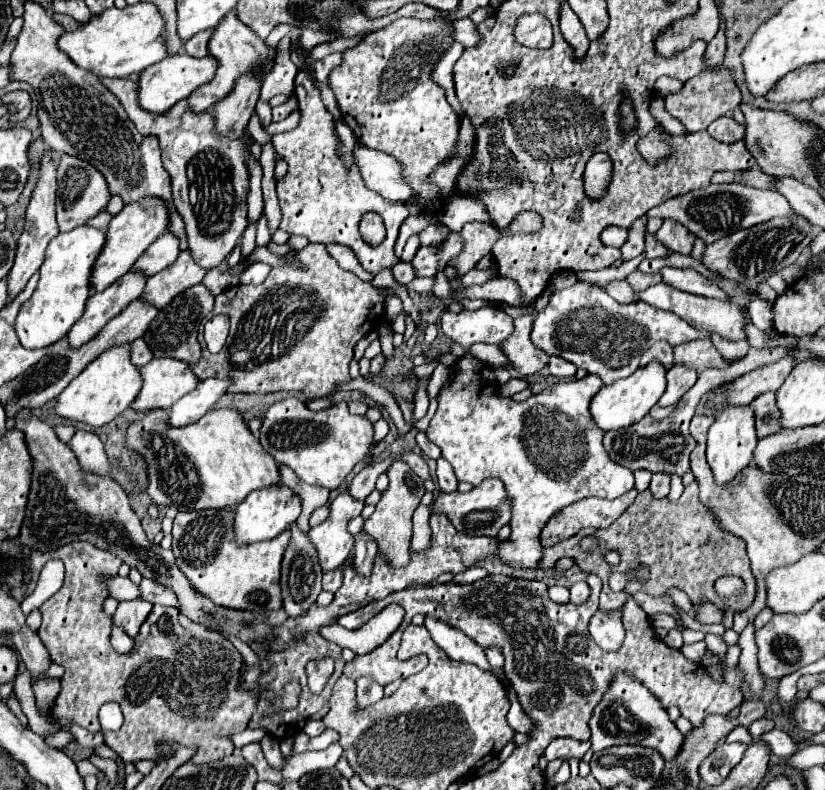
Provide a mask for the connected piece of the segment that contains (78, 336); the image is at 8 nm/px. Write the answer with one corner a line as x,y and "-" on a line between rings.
128,272
104,292
92,294
86,302
84,316
74,324
74,328
68,334
68,344
78,348
90,342
90,338
96,338
98,330
102,330
102,326
106,326
110,318
116,318
128,306
130,300
142,294
144,284
146,278
142,274

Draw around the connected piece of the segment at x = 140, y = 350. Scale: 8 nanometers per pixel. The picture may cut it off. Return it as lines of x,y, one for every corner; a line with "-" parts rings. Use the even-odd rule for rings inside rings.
136,338
132,344
130,344
130,360
134,362
134,366
142,368
146,366
150,360
152,360
152,352
150,348
146,346
146,342
142,338

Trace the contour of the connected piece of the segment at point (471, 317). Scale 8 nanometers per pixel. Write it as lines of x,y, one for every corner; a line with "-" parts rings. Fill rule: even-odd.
486,306
474,312
464,310
460,314
444,310
440,325
445,336
464,348
476,342
500,344
514,330
512,318
496,306

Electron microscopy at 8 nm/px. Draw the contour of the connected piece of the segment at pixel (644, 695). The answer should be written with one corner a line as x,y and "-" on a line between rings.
626,672
614,674
610,690
606,690
602,702
598,704
598,708
594,708
594,714
590,718
590,732
594,752
610,748
614,744
640,744
656,748
664,756
664,760
672,760
684,742
684,734
668,718
668,712
660,706
658,698
654,698
654,694
650,694
648,688
642,686
642,682

